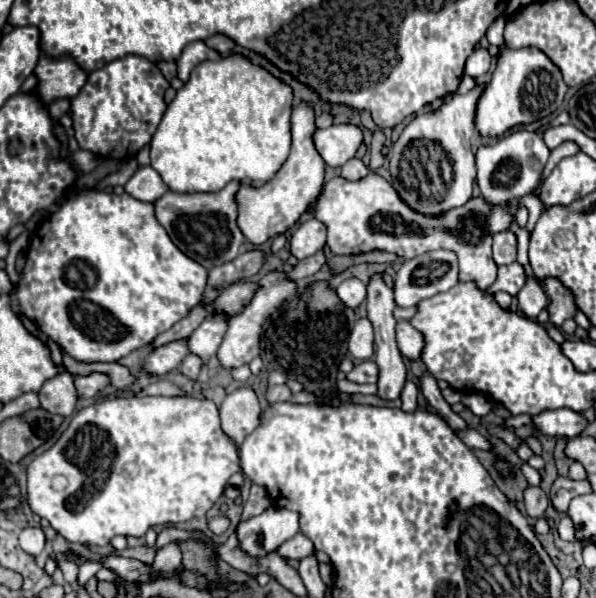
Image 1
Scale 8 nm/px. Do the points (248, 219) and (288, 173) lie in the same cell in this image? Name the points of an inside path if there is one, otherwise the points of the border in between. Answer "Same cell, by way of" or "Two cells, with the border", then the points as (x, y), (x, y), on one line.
Same cell, by way of (270, 196)

